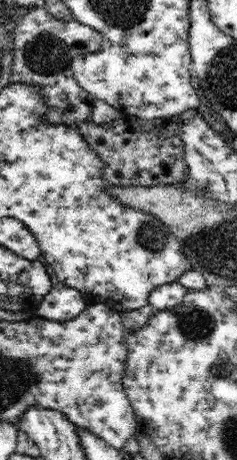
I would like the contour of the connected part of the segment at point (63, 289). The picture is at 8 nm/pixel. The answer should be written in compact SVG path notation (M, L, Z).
M60 283L52 288L37 306L39 317L51 321L68 321L88 307L83 295L74 288Z

